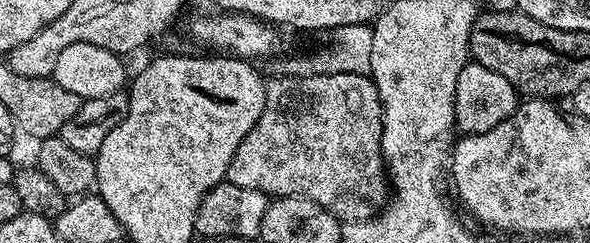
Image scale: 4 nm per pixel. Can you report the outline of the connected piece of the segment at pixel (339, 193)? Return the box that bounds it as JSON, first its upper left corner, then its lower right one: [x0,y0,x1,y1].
[225,72,392,224]

